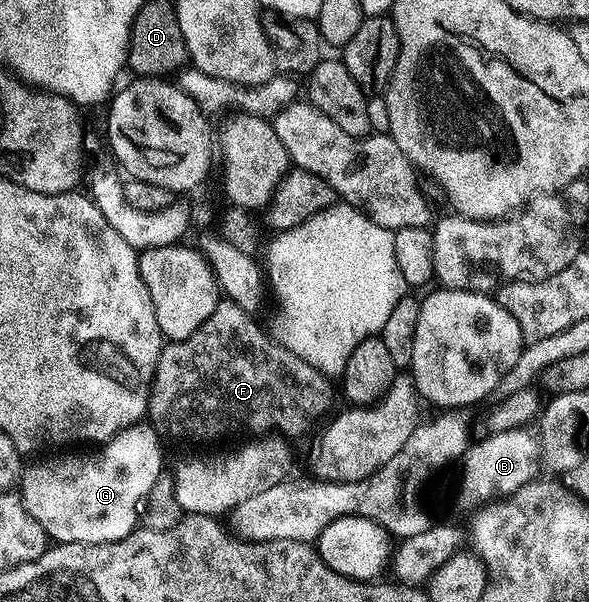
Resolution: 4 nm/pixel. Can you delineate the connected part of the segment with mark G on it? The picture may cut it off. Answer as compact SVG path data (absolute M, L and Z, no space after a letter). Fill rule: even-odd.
M147 422L124 427L118 432L121 433L113 437L112 440L110 437L110 439L96 451L100 451L96 456L63 456L67 454L59 454L56 455L59 456L56 460L43 460L40 464L28 463L26 467L24 467L23 476L17 485L18 494L23 499L23 505L27 513L46 530L48 537L50 537L52 541L58 542L59 544L112 544L135 531L137 525L140 523L141 505L146 501L148 494L153 490L157 478L164 475L165 472L165 468L163 468L163 448L159 445L161 436L160 433L156 432L154 427Z

